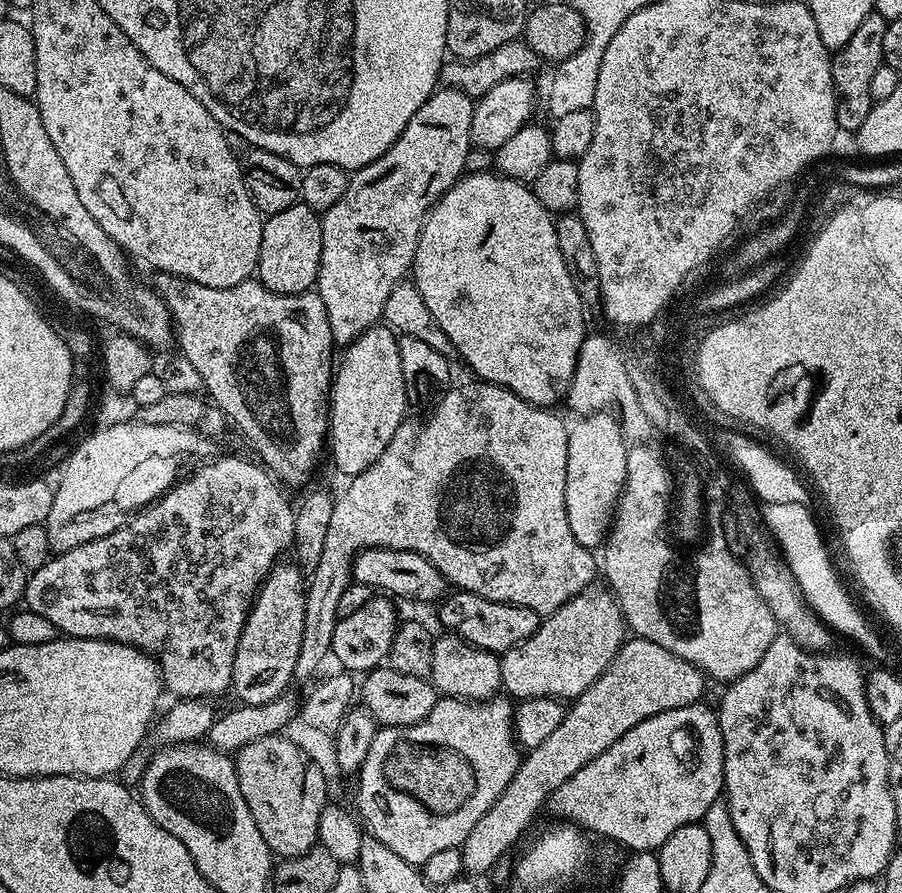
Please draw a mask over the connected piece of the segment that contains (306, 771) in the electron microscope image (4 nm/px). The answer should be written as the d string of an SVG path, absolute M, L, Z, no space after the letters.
M277 734L258 738L234 756L238 786L246 798L246 806L250 806L250 814L254 814L254 826L258 826L262 838L266 838L266 846L276 858L301 856L317 847L318 818L322 818L322 810L329 803L328 780L323 770L286 737Z

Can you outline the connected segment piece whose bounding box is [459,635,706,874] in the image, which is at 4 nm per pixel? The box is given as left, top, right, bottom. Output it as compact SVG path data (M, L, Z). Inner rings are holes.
M637 635L625 639L618 654L614 654L610 666L606 666L604 673L581 696L577 696L567 705L561 725L555 727L551 736L538 747L531 749L521 759L514 778L510 778L510 786L506 786L506 790L502 790L498 802L494 802L494 806L490 806L490 810L486 810L486 814L482 814L482 818L478 818L474 830L470 830L470 834L466 834L466 842L459 847L464 863L464 872L476 874L472 872L490 871L523 836L524 831L531 826L536 811L543 804L545 807L551 801L554 790L558 790L558 786L562 786L562 782L574 778L574 774L578 774L578 770L582 770L582 766L586 766L586 762L590 762L594 758L598 758L598 754L610 750L610 746L614 746L614 742L618 742L618 738L622 738L622 734L626 734L626 730L638 726L638 722L646 722L646 718L654 718L654 714L662 714L666 710L674 710L697 703L703 697L700 695L704 692L704 683L706 683L706 677L699 668L686 662L686 658L678 658L678 654L670 654L670 650L658 646L658 642L650 642Z

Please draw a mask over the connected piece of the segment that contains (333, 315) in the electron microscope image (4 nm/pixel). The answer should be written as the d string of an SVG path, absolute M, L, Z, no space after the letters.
M437 87L430 99L418 106L414 118L406 122L406 130L402 130L390 150L365 168L355 169L346 194L322 213L322 254L314 290L322 298L322 306L326 306L333 345L353 344L367 328L377 323L384 315L386 298L390 298L396 285L409 275L424 217L465 175L464 163L468 160L468 151L474 148L470 134L473 107L473 97L462 89Z

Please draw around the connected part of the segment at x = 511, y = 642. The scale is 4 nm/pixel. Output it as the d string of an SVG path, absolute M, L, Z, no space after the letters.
M453 591L439 601L441 629L462 637L466 642L487 652L503 654L514 646L526 642L534 630L538 630L541 615L526 606L514 606L506 602L494 602L473 592Z

